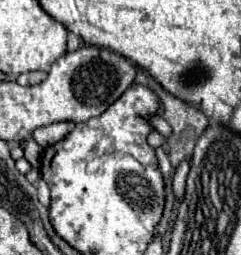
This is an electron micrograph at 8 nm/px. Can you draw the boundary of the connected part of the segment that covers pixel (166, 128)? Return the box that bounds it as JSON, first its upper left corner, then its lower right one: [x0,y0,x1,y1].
[148,114,172,136]

